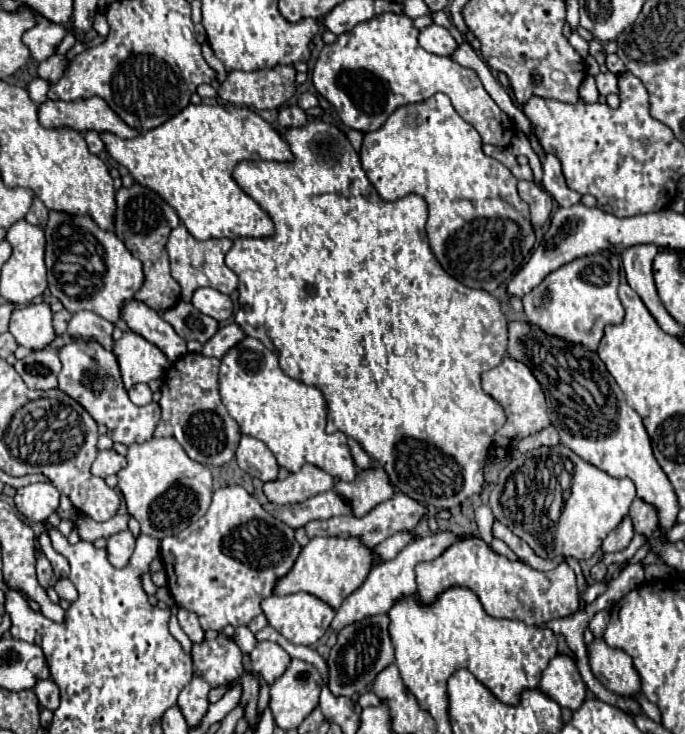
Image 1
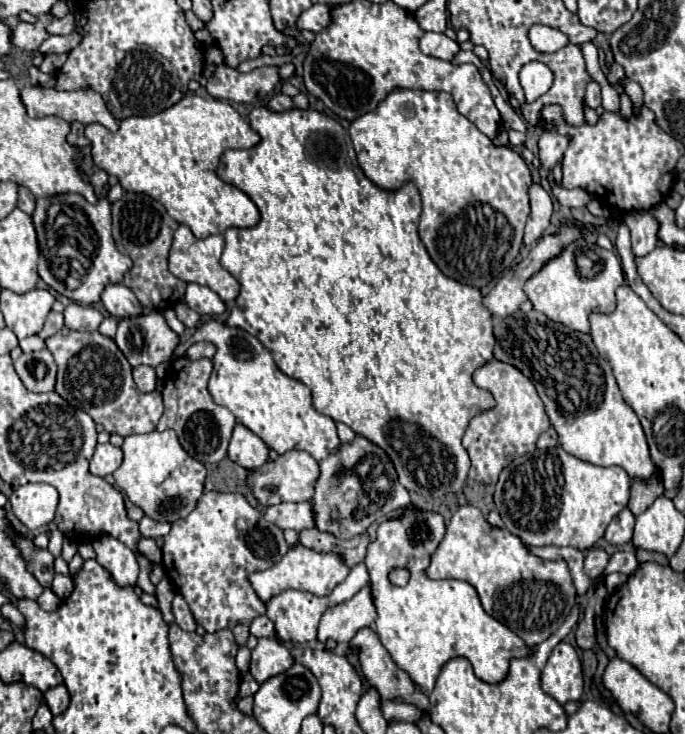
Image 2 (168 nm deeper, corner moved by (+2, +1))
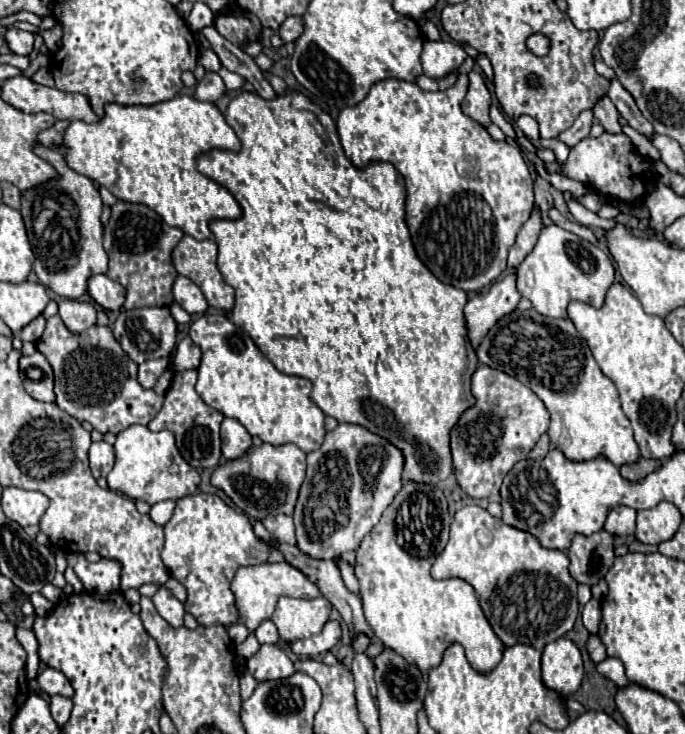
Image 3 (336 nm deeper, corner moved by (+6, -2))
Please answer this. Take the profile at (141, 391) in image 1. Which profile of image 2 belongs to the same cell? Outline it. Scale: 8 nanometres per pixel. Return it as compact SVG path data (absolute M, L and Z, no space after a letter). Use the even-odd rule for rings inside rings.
M148 365L136 367L134 369L134 381L136 381L140 391L144 391L144 393L154 391L154 387L156 387L156 371L154 371L154 367L148 367Z

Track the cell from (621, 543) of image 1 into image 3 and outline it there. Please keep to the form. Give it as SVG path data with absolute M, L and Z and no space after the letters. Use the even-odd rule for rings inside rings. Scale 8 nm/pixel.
M628 506L614 508L604 524L606 532L612 532L614 536L630 536L636 530L636 510Z

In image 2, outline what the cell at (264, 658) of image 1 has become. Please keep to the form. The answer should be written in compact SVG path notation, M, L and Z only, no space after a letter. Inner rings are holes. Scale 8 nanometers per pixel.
M258 639L256 649L252 651L250 673L258 683L288 671L294 665L290 649L278 639Z

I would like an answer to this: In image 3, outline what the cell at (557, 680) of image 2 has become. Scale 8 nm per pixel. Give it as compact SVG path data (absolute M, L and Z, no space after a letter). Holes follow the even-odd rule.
M560 638L542 652L542 682L560 696L570 696L584 678L582 654L572 640Z

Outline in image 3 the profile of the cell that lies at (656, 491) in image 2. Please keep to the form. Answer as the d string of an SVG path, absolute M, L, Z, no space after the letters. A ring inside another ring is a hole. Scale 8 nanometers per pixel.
M640 458L638 462L634 464L628 464L628 466L622 466L620 468L620 474L630 480L630 482L636 482L636 480L644 480L644 476L656 472L656 468L660 468L662 462L660 460L646 460L646 458Z

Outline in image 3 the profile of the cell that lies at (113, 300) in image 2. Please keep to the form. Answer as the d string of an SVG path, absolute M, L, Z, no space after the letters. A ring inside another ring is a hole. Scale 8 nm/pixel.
M96 274L88 280L88 294L110 312L118 312L124 306L124 286L104 274Z

